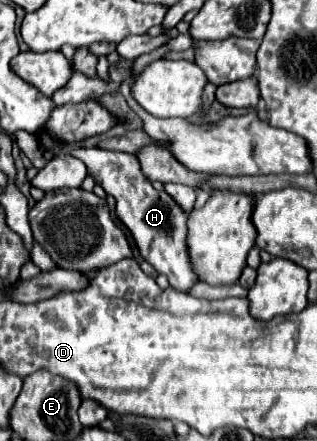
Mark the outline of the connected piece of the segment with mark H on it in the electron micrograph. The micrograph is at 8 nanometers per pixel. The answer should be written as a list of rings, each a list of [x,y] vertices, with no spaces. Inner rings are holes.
[[[75,148],[69,150],[69,156],[79,158],[87,166],[87,176],[91,176],[95,184],[115,198],[115,214],[119,222],[131,232],[141,258],[147,260],[159,274],[165,274],[173,288],[187,292],[187,288],[197,282],[197,276],[189,266],[185,250],[187,214],[175,204],[175,200],[169,198],[167,192],[157,192],[151,186],[151,182],[141,174],[133,154],[107,152],[99,148]]]

